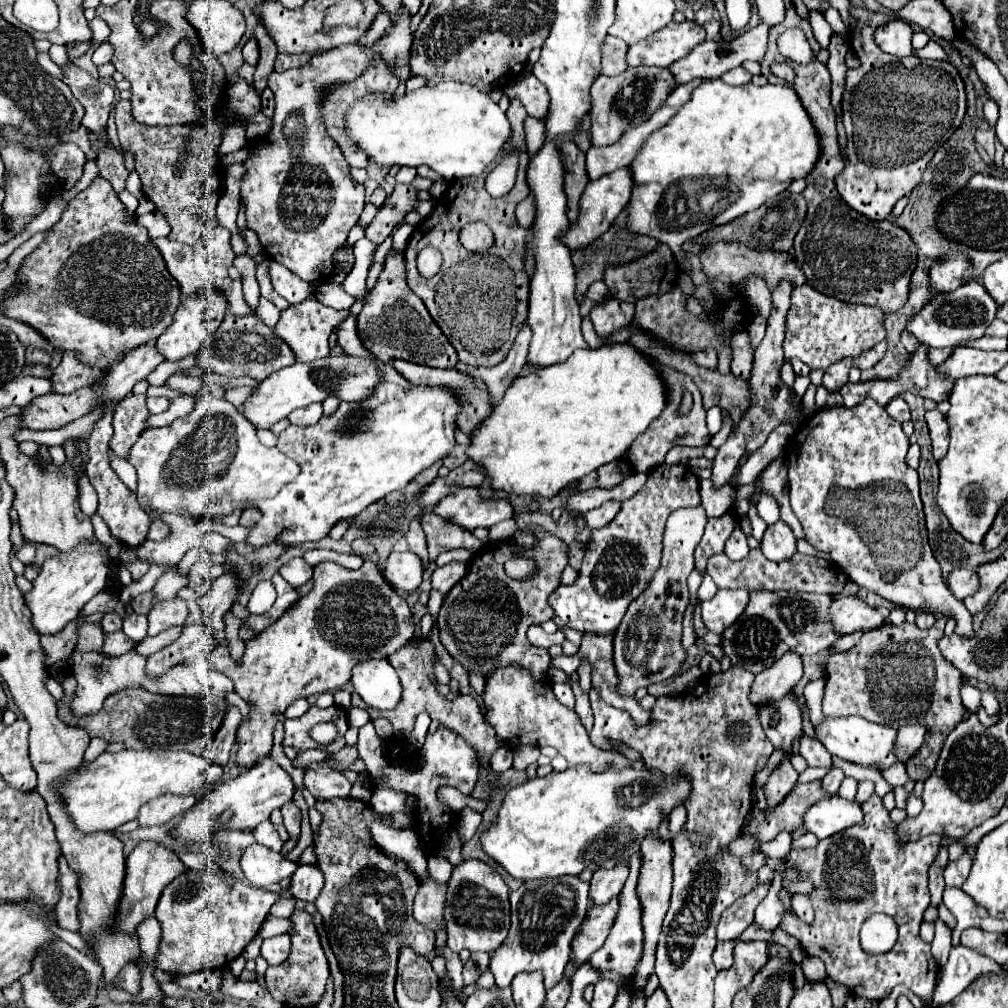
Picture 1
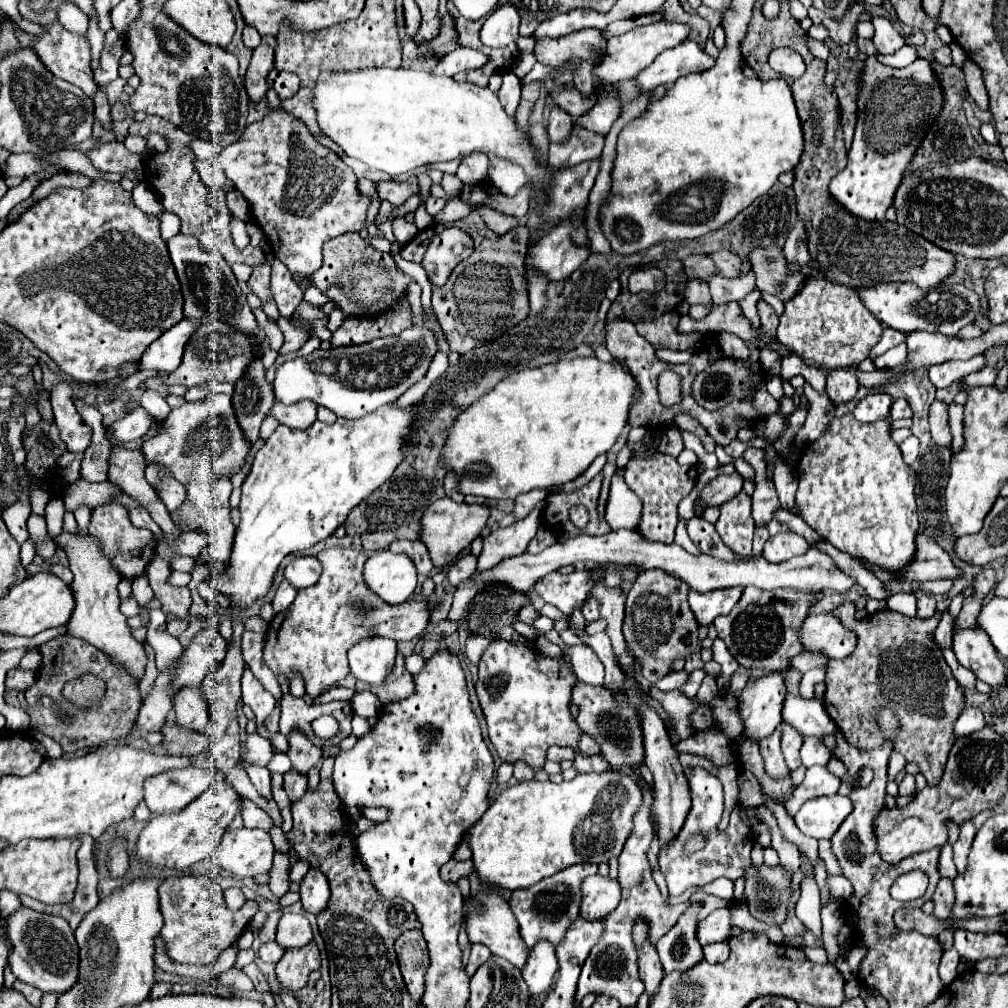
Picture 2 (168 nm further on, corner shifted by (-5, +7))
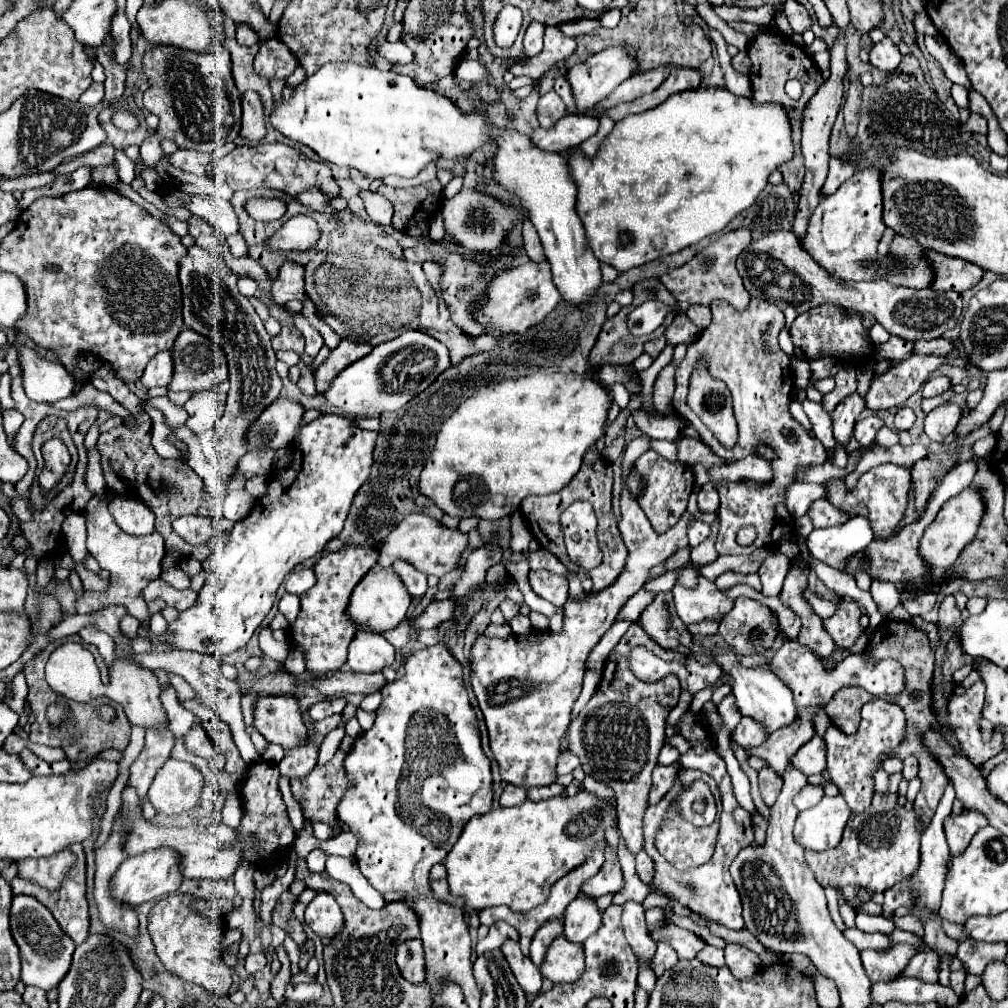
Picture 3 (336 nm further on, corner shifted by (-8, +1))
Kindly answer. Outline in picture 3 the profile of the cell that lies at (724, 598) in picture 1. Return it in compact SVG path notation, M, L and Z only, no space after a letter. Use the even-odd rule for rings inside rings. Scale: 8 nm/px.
M700 579L696 589L684 589L676 585L672 593L678 617L686 625L702 621L720 621L734 607L734 599L726 597L712 581L706 579Z

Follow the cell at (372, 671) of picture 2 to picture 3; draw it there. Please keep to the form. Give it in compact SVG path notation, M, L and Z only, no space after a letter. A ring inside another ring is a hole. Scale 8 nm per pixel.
M356 633L348 647L348 667L356 673L378 673L394 663L394 647L374 633Z

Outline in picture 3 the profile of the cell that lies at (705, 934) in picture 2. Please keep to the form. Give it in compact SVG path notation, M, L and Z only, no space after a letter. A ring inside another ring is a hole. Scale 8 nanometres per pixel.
M664 927L664 929L656 929L652 933L654 933L652 935L654 941L670 943L676 949L680 959L694 959L696 953L702 951L702 947L706 947L706 941L700 935L696 935L696 933L688 931L688 929Z

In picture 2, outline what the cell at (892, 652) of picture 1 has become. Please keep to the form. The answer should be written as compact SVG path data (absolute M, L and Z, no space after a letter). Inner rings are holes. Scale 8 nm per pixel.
M843 601L831 611L857 635L857 647L851 657L827 665L825 709L851 745L871 749L871 745L879 745L873 723L875 705L891 705L903 725L895 749L905 759L919 765L927 785L937 785L943 777L947 755L953 745L953 725L963 709L963 691L939 647L929 637L941 615L935 613L931 619L911 619L883 609L867 615L863 621L855 621L853 611L855 605L851 601Z

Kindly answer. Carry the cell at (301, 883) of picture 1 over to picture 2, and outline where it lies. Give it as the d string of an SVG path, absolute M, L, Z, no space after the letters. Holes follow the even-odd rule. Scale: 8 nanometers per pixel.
M309 869L309 873L305 875L305 879L301 883L299 895L301 895L303 909L307 913L319 915L321 911L327 909L327 903L331 897L327 877L323 877L323 873L319 873L319 869Z

